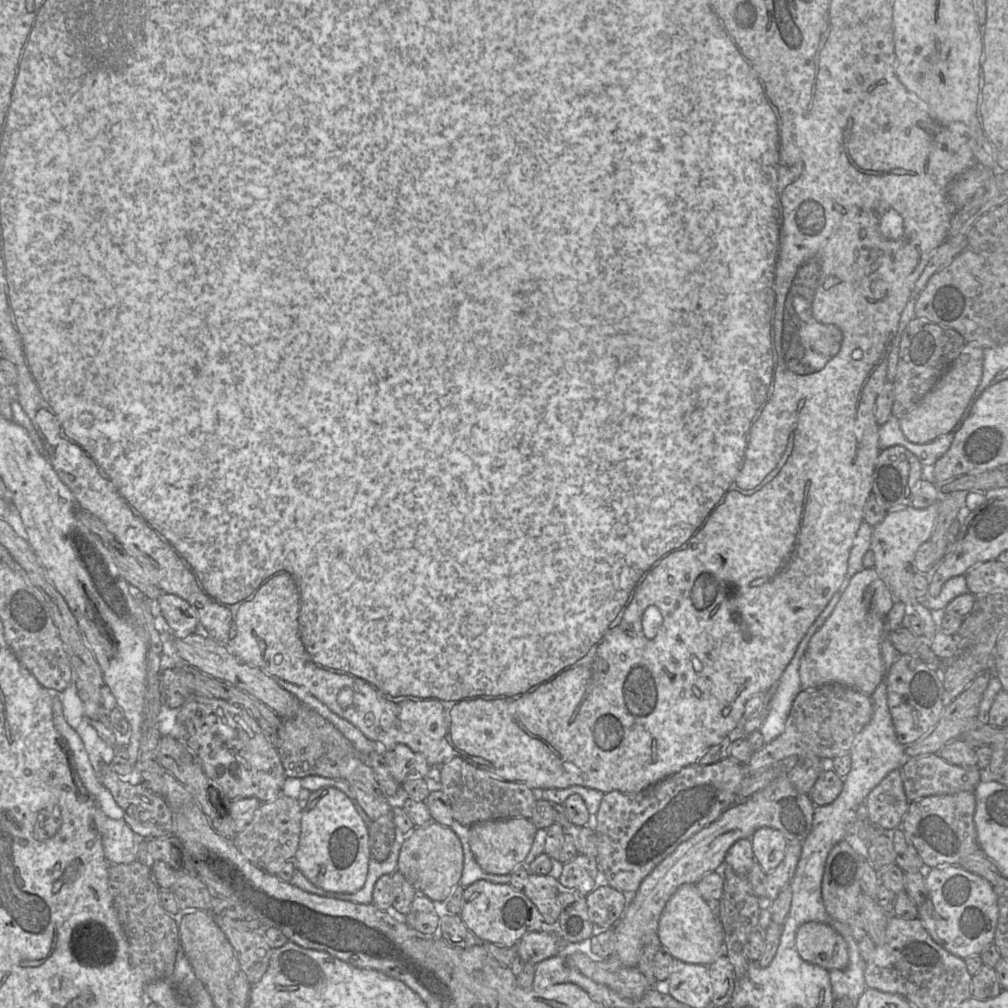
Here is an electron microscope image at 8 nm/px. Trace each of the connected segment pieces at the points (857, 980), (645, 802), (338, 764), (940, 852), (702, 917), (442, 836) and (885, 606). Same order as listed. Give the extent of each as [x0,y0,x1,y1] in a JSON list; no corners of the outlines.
[[829,939,867,1007],[595,757,747,896],[277,705,363,780],[902,791,980,868],[657,883,724,966],[397,821,463,906],[799,568,895,696]]

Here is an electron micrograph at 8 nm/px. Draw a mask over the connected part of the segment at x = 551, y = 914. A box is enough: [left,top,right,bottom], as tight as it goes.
[523,873,562,924]

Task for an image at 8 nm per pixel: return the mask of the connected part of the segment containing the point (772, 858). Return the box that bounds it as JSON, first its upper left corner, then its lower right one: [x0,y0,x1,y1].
[750,828,788,874]

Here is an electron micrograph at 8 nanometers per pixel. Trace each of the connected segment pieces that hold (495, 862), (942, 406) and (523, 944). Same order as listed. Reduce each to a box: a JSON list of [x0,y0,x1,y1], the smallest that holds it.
[[469,818,536,875],[900,342,983,444],[517,931,563,965]]

